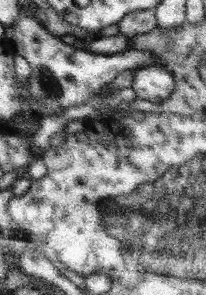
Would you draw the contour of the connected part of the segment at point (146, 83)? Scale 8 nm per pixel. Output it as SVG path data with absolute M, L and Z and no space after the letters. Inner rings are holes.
M146 67L134 75L132 89L138 98L160 104L174 92L174 77L165 68Z

